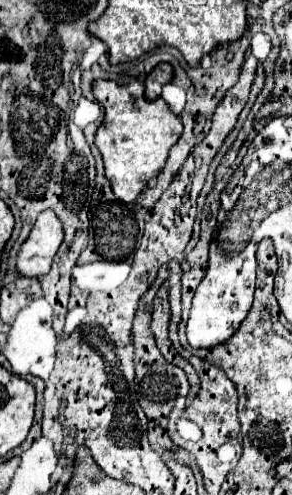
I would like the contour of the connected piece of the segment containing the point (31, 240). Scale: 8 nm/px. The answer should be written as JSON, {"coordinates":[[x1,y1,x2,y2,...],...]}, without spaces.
{"coordinates":[[53,211,39,213,29,237,17,255,19,277,43,277,53,263,53,257,63,243,63,227]]}

